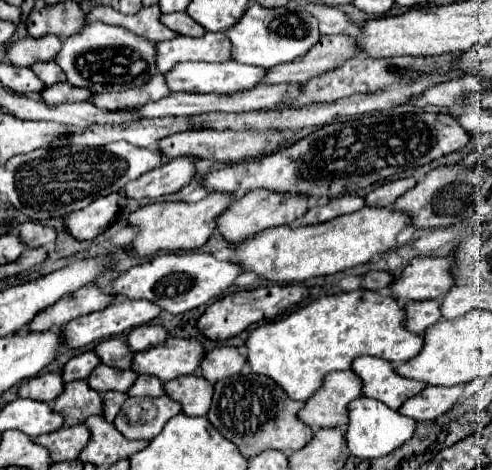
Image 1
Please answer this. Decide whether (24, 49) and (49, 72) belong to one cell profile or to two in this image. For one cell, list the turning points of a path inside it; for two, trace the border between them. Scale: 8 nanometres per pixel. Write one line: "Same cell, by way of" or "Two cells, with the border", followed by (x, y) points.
Two cells, with the border (31, 67), (33, 66), (33, 64), (37, 64), (37, 62), (48, 62), (51, 60), (55, 61)

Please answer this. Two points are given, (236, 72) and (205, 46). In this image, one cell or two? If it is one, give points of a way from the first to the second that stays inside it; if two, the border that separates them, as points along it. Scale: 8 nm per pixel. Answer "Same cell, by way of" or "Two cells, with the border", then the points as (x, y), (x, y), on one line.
Two cells, with the border (165, 75), (167, 72), (170, 72), (178, 63), (181, 62), (201, 61), (217, 63), (234, 60)

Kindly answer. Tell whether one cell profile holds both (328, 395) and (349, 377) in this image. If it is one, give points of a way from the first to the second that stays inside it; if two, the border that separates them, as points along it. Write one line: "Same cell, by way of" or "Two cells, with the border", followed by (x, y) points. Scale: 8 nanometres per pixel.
Same cell, by way of (334, 383)

